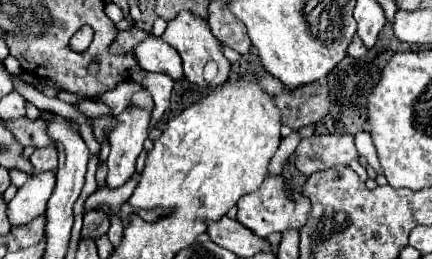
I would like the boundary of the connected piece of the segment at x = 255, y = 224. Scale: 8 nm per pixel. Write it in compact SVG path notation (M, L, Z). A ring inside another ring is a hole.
M292 158L288 160L288 170L292 174L290 194L288 194L288 184L286 184L284 174L278 174L278 176L270 174L270 176L266 176L266 180L262 182L262 186L256 192L246 194L238 200L238 222L242 222L246 228L250 228L256 236L266 238L272 232L286 232L286 230L292 230L292 228L300 230L310 216L312 204L304 196L304 184L306 184L308 176L304 176L296 168L296 164L292 164Z

